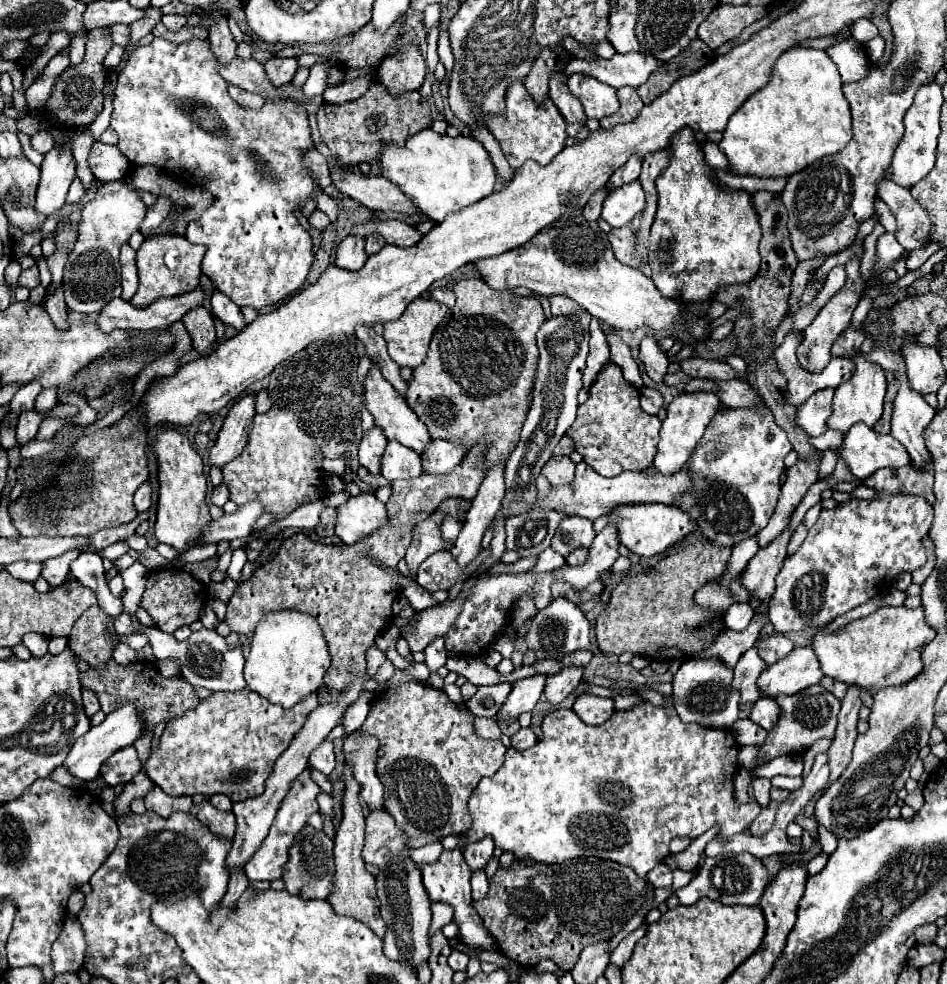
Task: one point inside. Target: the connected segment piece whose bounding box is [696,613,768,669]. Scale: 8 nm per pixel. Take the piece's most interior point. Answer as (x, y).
(730, 645)

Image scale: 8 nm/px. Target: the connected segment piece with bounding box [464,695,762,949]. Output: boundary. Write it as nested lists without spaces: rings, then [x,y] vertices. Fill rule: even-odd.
[[[664,695],[662,707],[644,701],[626,711],[614,711],[608,721],[596,727],[586,725],[572,709],[556,709],[544,717],[542,731],[544,737],[540,743],[526,751],[510,747],[504,765],[492,777],[484,777],[478,783],[468,799],[472,827],[464,835],[468,843],[492,835],[496,847],[502,851],[512,851],[518,859],[546,865],[574,857],[600,857],[632,867],[634,873],[646,881],[646,901],[632,921],[610,939],[610,949],[644,923],[654,903],[654,886],[648,882],[647,873],[660,863],[660,849],[668,849],[670,839],[696,839],[716,825],[720,827],[718,835],[728,839],[736,833],[744,833],[762,811],[756,801],[736,801],[734,775],[740,769],[740,761],[732,731],[682,723],[674,713],[672,695]]]

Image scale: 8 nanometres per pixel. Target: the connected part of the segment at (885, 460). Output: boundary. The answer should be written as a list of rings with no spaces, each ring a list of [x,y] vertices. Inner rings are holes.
[[[864,423],[852,425],[844,435],[840,457],[860,481],[882,467],[902,467],[910,461],[908,451],[892,435],[874,433]]]

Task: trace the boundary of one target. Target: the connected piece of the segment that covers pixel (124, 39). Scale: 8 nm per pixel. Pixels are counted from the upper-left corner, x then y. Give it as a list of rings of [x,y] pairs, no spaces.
[[[120,23],[120,25],[112,25],[110,29],[112,29],[112,39],[114,39],[114,43],[118,43],[118,45],[122,45],[122,47],[126,47],[126,45],[130,43],[130,27],[128,27],[128,25]]]

